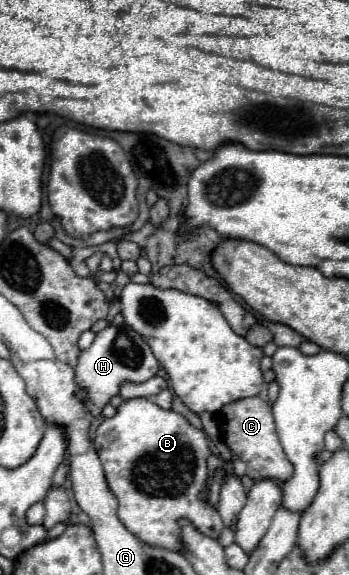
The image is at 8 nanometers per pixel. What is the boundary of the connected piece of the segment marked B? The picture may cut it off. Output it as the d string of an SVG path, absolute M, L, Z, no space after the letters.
M153 399L123 401L115 417L103 419L97 427L93 447L103 463L107 485L119 501L119 521L143 543L183 553L179 519L189 519L199 533L219 539L223 519L209 501L199 499L209 479L207 435L183 415L161 409Z

